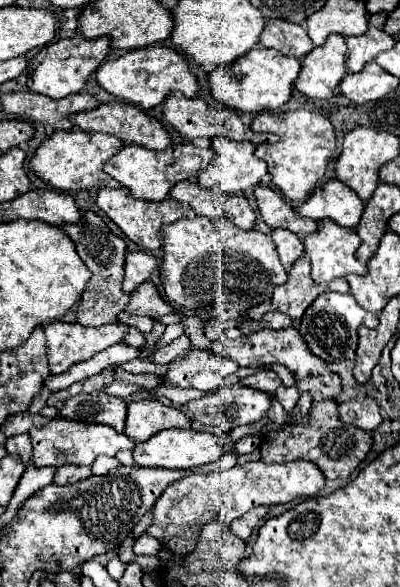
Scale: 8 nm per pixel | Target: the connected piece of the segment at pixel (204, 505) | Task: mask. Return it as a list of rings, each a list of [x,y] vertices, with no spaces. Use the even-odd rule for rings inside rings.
[[[294,460],[286,464],[264,464],[264,462],[246,462],[234,466],[226,472],[208,472],[208,474],[190,474],[170,484],[154,504],[154,522],[148,528],[158,542],[164,542],[176,554],[188,554],[196,546],[202,526],[212,520],[230,524],[238,516],[246,514],[254,506],[272,506],[286,504],[294,498],[308,498],[318,494],[324,488],[324,474],[316,464],[306,460]]]

